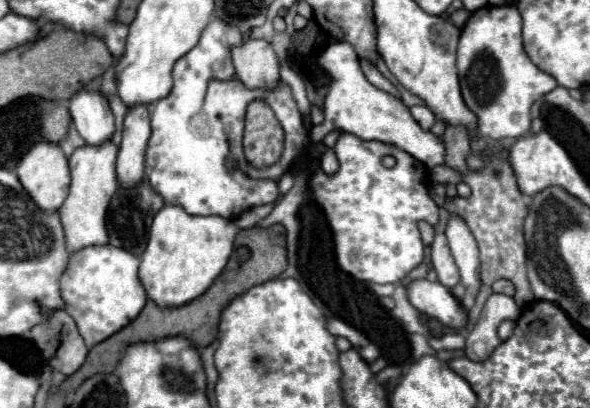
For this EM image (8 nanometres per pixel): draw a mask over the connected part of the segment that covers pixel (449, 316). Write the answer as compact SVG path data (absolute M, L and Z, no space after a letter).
M414 279L406 285L408 301L422 313L442 321L448 327L466 327L466 311L458 299L442 283L432 283L428 279Z

